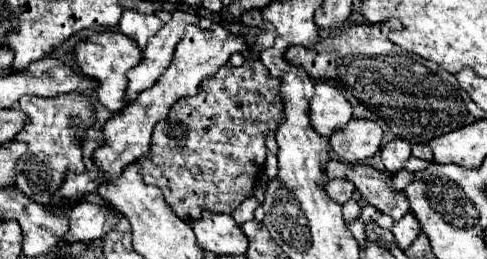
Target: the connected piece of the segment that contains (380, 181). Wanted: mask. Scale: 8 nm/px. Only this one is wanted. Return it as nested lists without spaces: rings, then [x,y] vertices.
[[[330,159],[326,173],[330,179],[352,181],[366,201],[370,201],[382,213],[390,215],[394,221],[410,211],[406,195],[392,189],[392,175],[386,171],[378,171],[364,163],[344,163]]]

